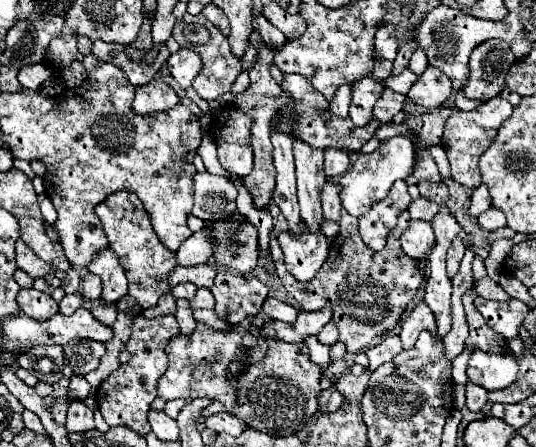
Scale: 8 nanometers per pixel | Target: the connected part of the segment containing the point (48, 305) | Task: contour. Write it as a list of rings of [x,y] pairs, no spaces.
[[[35,288],[21,290],[17,296],[17,302],[21,310],[35,320],[47,320],[49,316],[59,312],[59,304],[53,298],[45,296],[43,292],[37,292]]]

